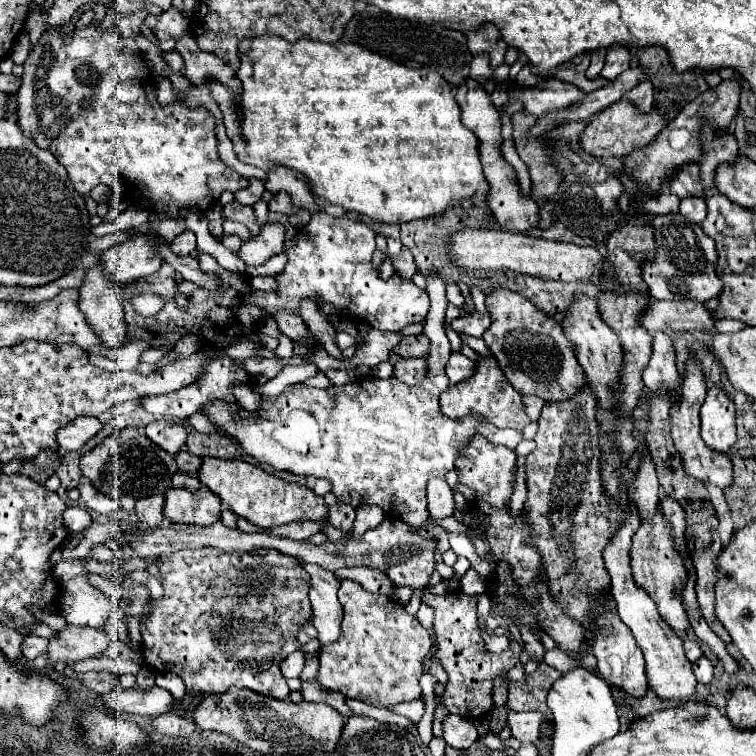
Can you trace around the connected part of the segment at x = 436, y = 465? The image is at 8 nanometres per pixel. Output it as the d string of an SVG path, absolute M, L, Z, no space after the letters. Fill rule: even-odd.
M432 274L432 276L428 276L428 288L426 288L426 292L428 292L428 296L430 296L430 312L428 312L428 316L426 316L426 320L424 320L424 334L430 338L430 354L428 354L428 358L426 358L426 360L428 360L428 376L426 376L420 384L408 386L408 384L404 384L404 382L400 382L400 380L396 380L396 378L376 380L374 376L356 378L356 380L350 382L350 384L344 384L344 386L328 386L328 388L324 388L324 390L320 390L320 388L308 388L308 386L304 386L304 384L292 384L292 386L286 386L286 390L284 390L278 398L274 398L274 400L262 400L262 408L260 408L258 414L244 412L244 410L236 408L234 404L226 404L226 402L222 402L222 400L216 400L214 404L208 404L206 414L212 418L212 422L214 422L216 426L224 428L232 438L236 438L236 440L242 444L242 448L244 448L250 456L254 456L256 460L266 462L266 464L274 466L276 470L288 470L288 472L302 474L302 476L312 476L312 478L326 478L326 480L332 482L332 492L334 492L334 496L336 496L338 500L344 500L344 504L352 504L352 508L358 508L358 506L362 506L362 504L374 504L374 506L380 506L380 508L386 512L388 518L392 518L392 520L402 518L402 522L410 524L412 528L422 528L422 526L430 520L430 518L428 518L428 500L426 500L426 484L428 484L428 480L430 480L430 478L446 478L446 474L448 474L450 470L456 468L454 462L456 462L458 454L460 454L462 450L466 450L466 446L468 446L468 442L472 440L474 434L482 432L482 436L488 438L490 442L494 442L494 444L504 444L504 446L508 446L510 450L514 450L514 448L518 446L518 442L522 440L522 432L516 432L516 430L500 430L500 428L496 428L496 426L492 426L492 424L486 424L486 422L482 422L482 420L462 420L462 422L460 422L460 420L448 420L448 418L440 412L438 396L440 396L440 392L448 390L448 386L450 386L448 376L444 376L444 364L448 362L448 356L452 354L450 342L448 342L448 338L446 338L446 332L444 332L444 322L446 322L444 318L446 318L446 308L448 308L446 284L444 284L438 276Z

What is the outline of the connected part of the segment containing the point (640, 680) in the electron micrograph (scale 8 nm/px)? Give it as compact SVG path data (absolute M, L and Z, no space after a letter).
M614 600L604 602L596 608L596 624L598 630L594 632L594 656L598 660L598 674L612 686L618 686L630 698L642 698L648 690L646 672L644 672L644 656L630 632L630 628L618 618Z

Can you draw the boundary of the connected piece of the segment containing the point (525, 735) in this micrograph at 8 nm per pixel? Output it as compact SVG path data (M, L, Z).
M508 712L508 726L512 728L512 736L522 744L536 744L546 722L548 720L540 712Z

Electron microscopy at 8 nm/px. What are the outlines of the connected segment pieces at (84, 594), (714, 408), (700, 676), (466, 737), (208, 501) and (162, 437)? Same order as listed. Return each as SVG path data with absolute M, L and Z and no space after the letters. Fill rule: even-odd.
M78 574L64 584L60 612L70 624L102 628L112 606L108 598L90 584L86 574Z
M710 388L700 408L702 440L708 448L730 454L730 448L736 442L734 414L734 402L726 396L726 392L720 388Z
M702 656L700 660L696 660L692 666L694 666L694 674L696 674L696 680L698 680L698 682L708 684L708 682L712 680L714 666L712 666L712 662L710 662L706 656Z
M448 714L442 720L442 732L444 732L446 744L452 748L458 748L458 750L470 748L472 742L478 738L474 722L470 722L468 718L456 716L456 714Z
M204 486L196 492L188 492L184 488L172 488L166 492L164 516L170 522L210 526L220 520L220 512L220 498Z
M156 420L146 426L146 436L164 448L168 454L176 454L178 450L184 448L186 442L186 428L176 422L166 422L166 420Z

